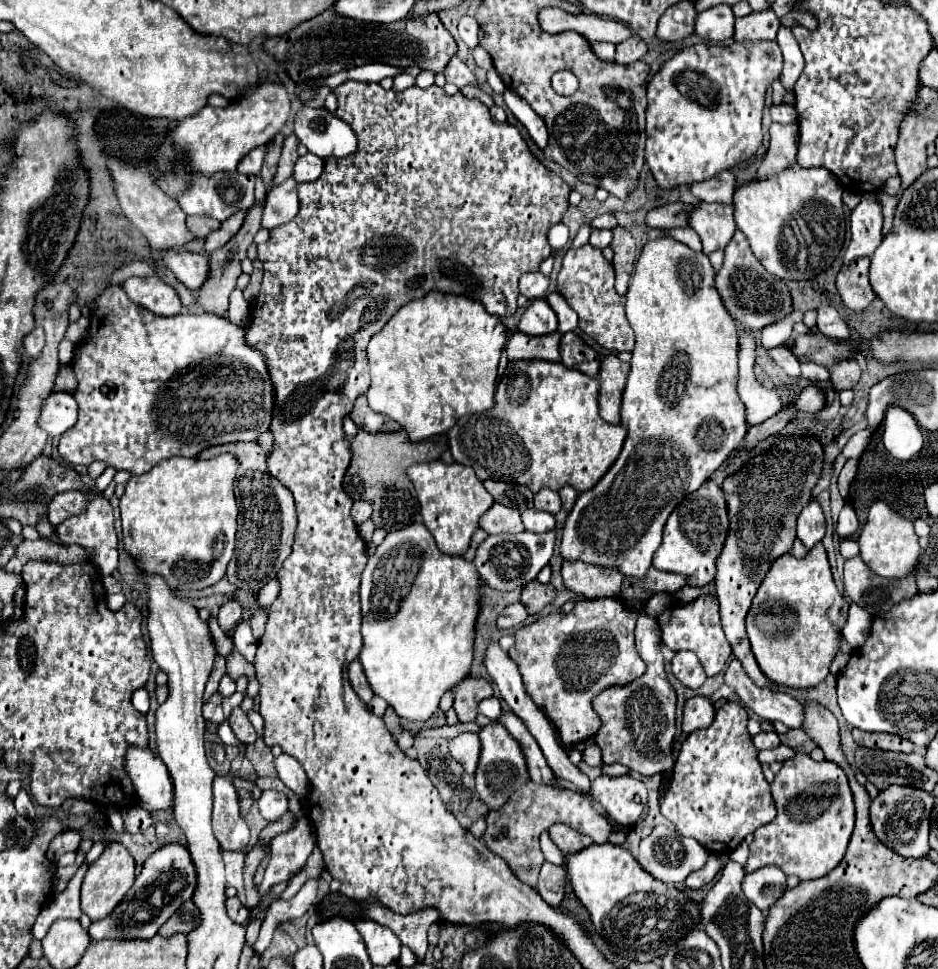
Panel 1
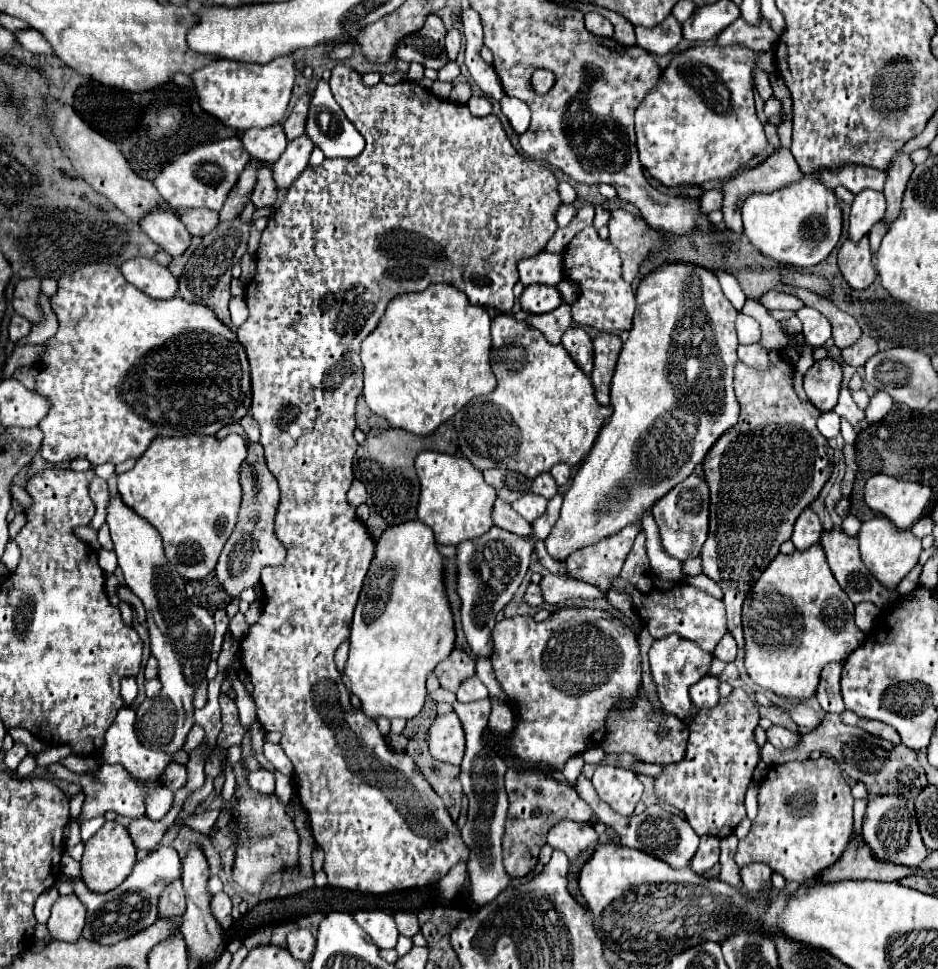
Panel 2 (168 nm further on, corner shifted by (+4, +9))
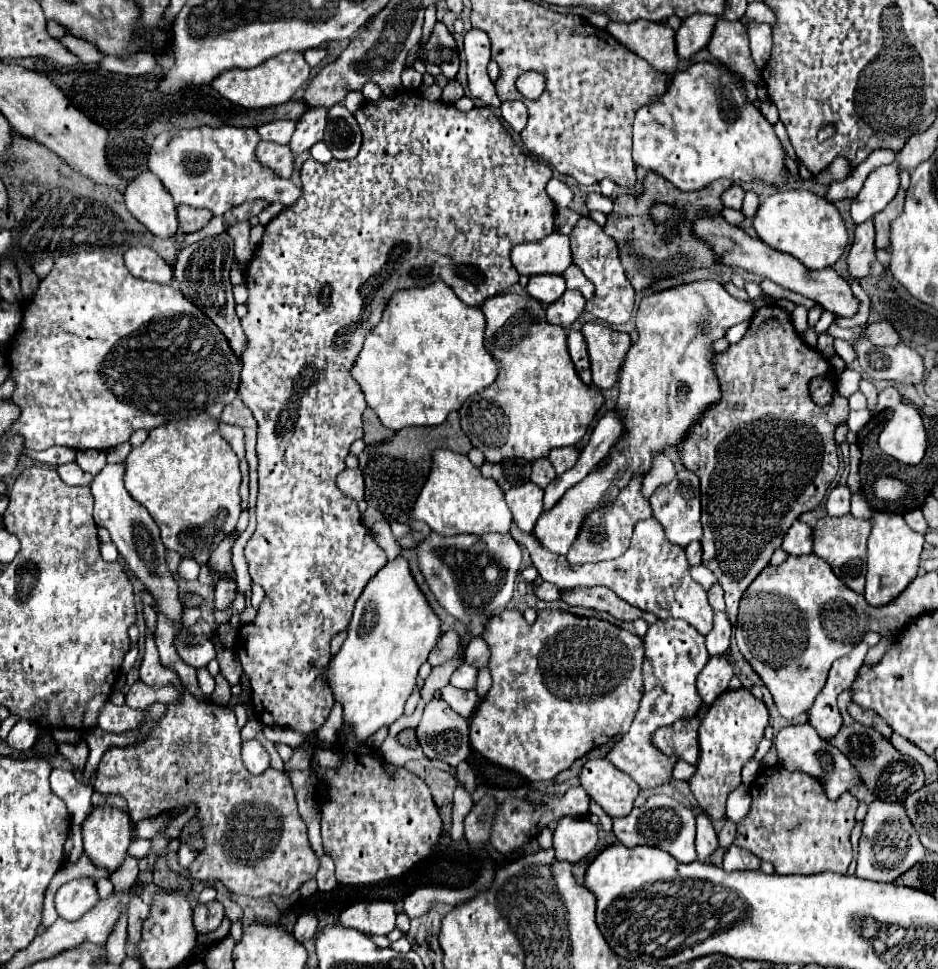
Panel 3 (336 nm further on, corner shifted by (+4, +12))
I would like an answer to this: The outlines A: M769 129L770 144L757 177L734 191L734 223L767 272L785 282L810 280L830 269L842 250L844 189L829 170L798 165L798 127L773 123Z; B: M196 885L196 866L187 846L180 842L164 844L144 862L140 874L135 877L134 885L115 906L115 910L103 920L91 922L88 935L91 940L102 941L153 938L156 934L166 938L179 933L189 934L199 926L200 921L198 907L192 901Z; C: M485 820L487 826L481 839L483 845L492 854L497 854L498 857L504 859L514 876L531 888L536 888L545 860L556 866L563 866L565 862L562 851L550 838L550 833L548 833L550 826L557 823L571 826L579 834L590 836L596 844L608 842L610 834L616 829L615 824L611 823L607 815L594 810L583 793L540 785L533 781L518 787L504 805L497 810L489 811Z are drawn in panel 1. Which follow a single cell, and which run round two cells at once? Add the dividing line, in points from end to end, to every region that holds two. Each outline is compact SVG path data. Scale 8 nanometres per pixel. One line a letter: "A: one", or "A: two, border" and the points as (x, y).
A: two, border (795, 159), (784, 169), (767, 176), (757, 177)
B: two, border (191, 900), (187, 899), (184, 901), (159, 927), (157, 933)
C: two, border (547, 829), (538, 837), (539, 846), (546, 859)

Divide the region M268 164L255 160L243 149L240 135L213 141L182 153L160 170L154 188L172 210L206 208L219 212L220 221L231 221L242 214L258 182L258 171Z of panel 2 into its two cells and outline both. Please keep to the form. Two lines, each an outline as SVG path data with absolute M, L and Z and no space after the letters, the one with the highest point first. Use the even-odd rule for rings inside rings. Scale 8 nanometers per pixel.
M238 134L213 143L198 145L164 166L153 180L154 188L172 210L206 208L220 212L250 158L251 155L243 149L241 136Z
M250 158L250 162L245 165L239 181L230 190L230 194L219 212L220 221L231 221L242 214L244 207L251 202L250 197L258 182L259 169L267 165L265 161Z

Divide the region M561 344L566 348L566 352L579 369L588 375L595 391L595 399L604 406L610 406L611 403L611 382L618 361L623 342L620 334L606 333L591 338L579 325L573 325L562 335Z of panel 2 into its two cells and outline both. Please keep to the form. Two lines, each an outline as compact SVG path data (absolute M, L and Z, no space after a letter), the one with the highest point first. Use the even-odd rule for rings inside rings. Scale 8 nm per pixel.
M573 325L562 335L561 344L579 369L590 375L593 368L593 343L592 338L579 325Z
M606 333L594 336L593 368L589 378L595 391L595 399L604 406L611 403L611 382L623 342L620 334Z

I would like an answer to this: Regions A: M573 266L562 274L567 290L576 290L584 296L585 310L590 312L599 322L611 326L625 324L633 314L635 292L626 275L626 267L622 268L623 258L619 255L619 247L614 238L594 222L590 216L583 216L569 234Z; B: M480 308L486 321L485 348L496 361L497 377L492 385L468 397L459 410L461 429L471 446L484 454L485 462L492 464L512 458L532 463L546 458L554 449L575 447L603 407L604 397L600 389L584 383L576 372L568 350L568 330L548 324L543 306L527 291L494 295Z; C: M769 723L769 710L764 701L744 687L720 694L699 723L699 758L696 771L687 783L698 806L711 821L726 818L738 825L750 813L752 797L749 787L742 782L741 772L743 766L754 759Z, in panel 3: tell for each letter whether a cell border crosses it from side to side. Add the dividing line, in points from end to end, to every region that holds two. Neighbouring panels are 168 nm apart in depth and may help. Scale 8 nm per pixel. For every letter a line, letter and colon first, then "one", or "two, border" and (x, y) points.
A: two, border (573, 266), (582, 272), (591, 285), (591, 296), (587, 300)
B: one
C: two, border (742, 784), (727, 797), (726, 817)

